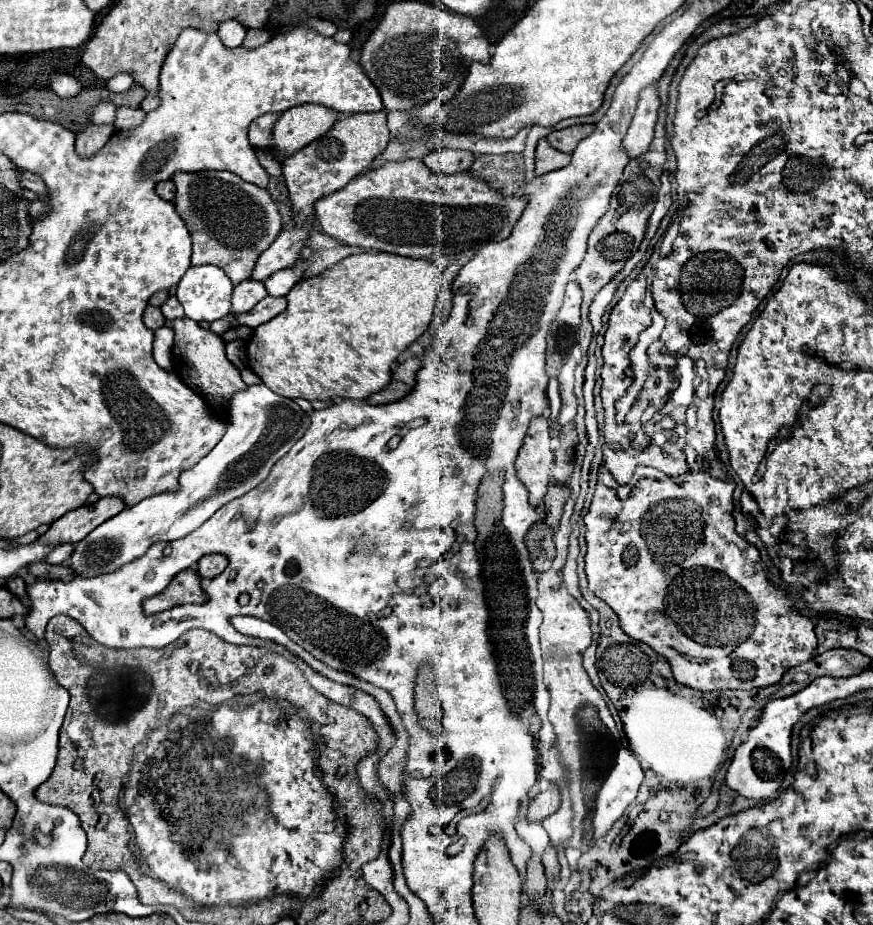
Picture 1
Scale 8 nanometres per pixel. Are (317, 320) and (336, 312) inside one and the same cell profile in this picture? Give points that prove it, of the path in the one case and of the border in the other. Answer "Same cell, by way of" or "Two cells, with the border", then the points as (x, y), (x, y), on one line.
Same cell, by way of (327, 318)

